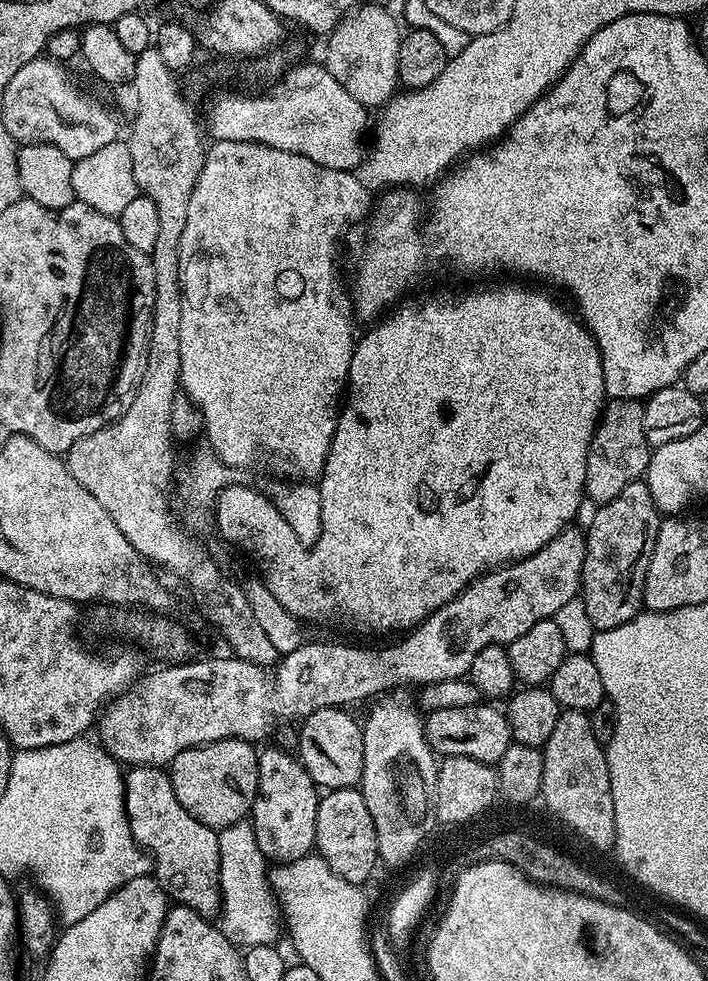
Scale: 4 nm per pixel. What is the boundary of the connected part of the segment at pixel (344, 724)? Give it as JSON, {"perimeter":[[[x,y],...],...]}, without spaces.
{"perimeter":[[[323,708],[314,710],[310,715],[303,717],[300,728],[300,752],[298,759],[310,774],[310,778],[321,789],[355,788],[362,778],[362,766],[364,765],[364,734],[359,719],[351,716],[351,711],[344,708]]]}

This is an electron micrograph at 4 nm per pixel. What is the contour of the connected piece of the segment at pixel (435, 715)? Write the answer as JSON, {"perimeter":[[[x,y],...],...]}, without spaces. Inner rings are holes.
{"perimeter":[[[481,702],[470,706],[454,706],[450,710],[434,710],[427,713],[424,720],[424,733],[428,745],[437,757],[469,756],[483,764],[497,765],[514,743],[508,717],[503,711],[491,708],[491,703]]]}

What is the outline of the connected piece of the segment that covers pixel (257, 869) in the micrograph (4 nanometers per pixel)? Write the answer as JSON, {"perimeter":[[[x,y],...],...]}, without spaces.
{"perimeter":[[[251,819],[234,822],[218,832],[218,854],[220,855],[220,910],[218,924],[225,936],[237,946],[253,948],[276,944],[282,936],[282,913],[276,897],[272,895],[272,885],[268,882],[270,864],[258,846]]]}

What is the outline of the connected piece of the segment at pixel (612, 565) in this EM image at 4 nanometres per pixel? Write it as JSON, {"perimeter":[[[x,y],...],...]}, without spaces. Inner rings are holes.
{"perimeter":[[[643,479],[630,482],[618,498],[597,507],[594,522],[586,529],[580,587],[586,613],[601,633],[631,625],[644,608],[646,566],[650,566],[650,554],[654,554],[661,519]]]}

